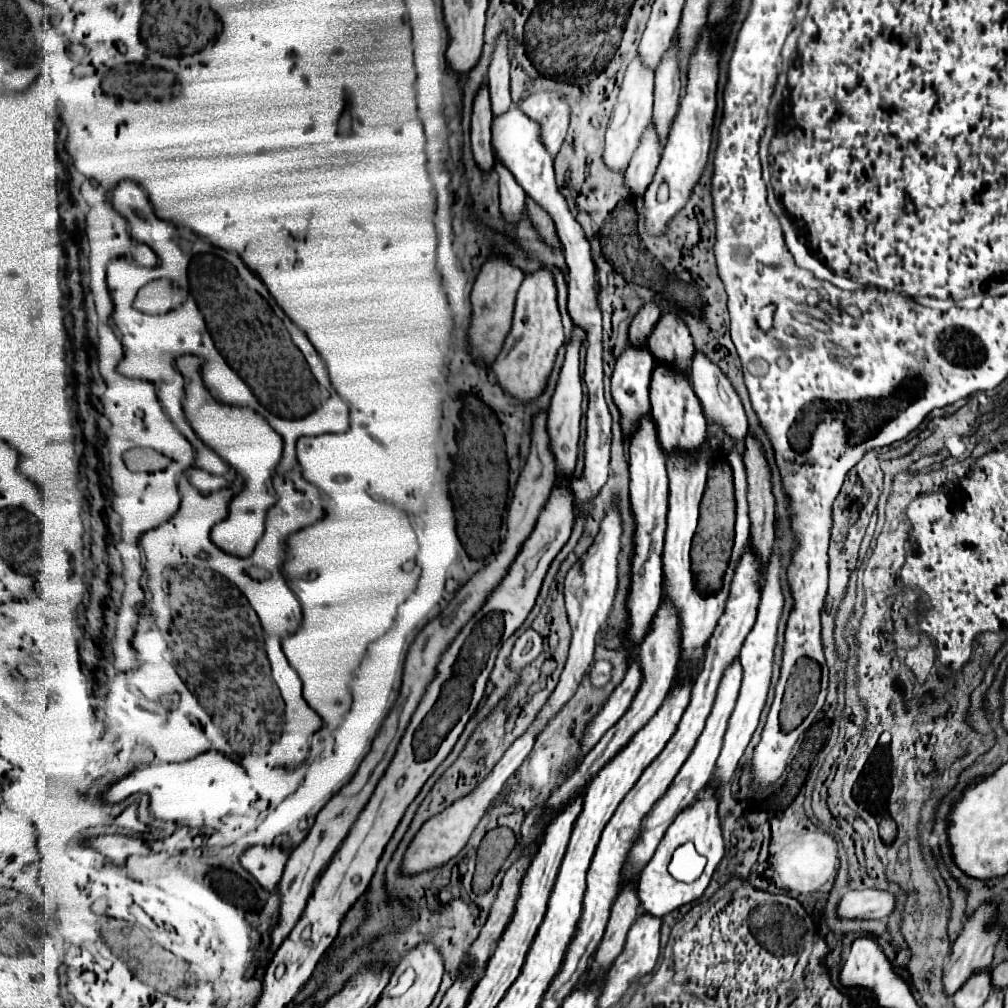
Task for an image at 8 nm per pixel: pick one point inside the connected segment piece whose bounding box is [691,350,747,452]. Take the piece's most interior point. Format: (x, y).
(720, 402)

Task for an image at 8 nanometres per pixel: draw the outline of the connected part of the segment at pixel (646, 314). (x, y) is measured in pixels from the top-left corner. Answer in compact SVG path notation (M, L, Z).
M645 302L639 312L635 314L635 320L631 322L631 328L629 328L629 340L631 344L641 344L649 338L655 322L659 320L661 316L661 306L657 302Z

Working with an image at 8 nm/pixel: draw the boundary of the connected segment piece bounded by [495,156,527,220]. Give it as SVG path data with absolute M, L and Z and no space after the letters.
M495 156L495 172L499 174L501 212L503 212L503 216L507 220L519 220L519 214L521 214L521 210L525 206L527 194L515 182L515 176L511 176L511 172L507 172L507 168L503 168L503 164L499 164L499 158L497 156Z

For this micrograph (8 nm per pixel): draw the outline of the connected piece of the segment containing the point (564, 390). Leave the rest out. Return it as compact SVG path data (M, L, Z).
M573 328L569 342L565 344L565 362L557 380L555 394L551 398L549 406L549 420L547 428L551 434L551 450L557 460L557 482L565 484L571 476L575 462L577 462L577 442L579 442L579 420L581 420L581 400L583 400L583 388L581 388L581 370L579 370L579 350L585 342L585 332L581 328Z

